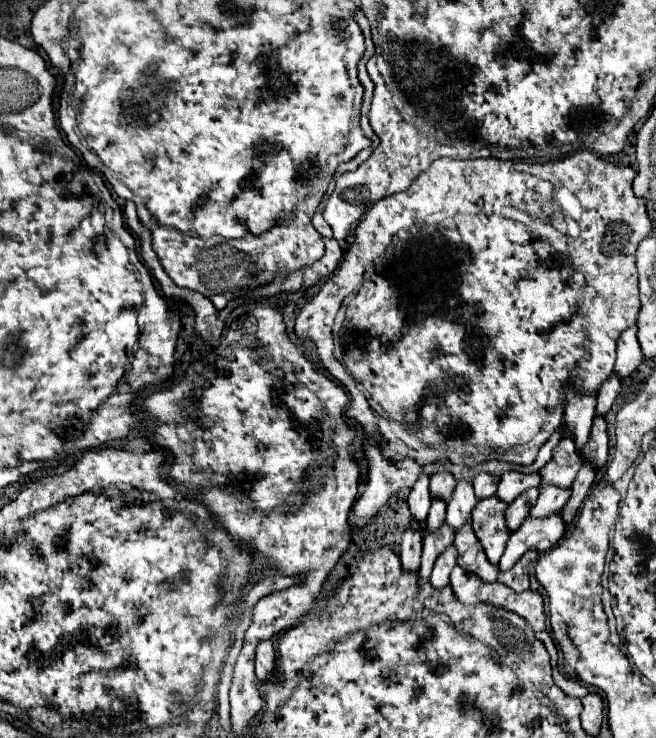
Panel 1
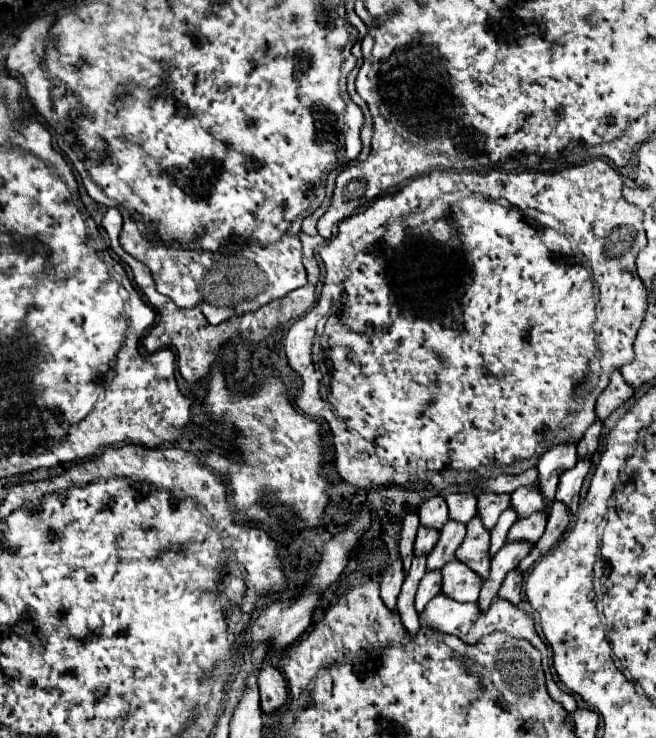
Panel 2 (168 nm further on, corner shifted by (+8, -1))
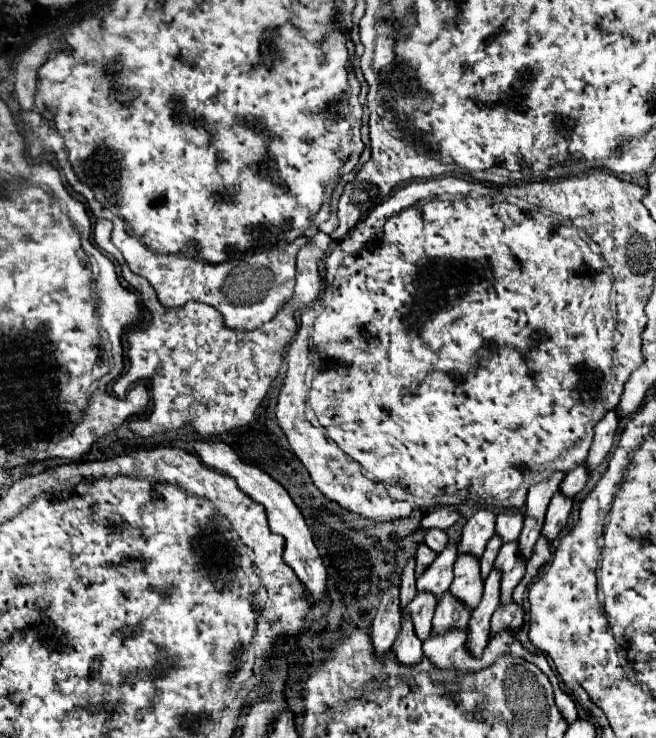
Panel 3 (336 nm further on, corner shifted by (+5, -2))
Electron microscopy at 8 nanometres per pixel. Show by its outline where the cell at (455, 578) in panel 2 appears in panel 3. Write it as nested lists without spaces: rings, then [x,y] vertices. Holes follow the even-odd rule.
[[[446,590],[446,594],[442,594],[442,598],[436,606],[432,630],[440,632],[448,626],[468,626],[470,614],[472,614],[472,610],[468,610],[466,604],[456,600],[456,596],[450,590]]]

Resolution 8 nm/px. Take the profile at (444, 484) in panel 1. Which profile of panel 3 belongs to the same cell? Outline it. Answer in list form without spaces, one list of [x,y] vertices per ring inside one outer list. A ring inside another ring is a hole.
[[[428,528],[426,534],[424,534],[424,542],[434,550],[434,552],[440,552],[444,550],[446,542],[448,542],[448,536],[444,530],[438,530],[438,528]]]

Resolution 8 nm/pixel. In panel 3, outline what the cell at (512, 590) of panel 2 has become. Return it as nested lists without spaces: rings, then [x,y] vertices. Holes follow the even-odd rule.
[[[512,600],[496,608],[492,616],[492,630],[500,630],[500,626],[512,626],[512,630],[518,630],[522,622],[524,622],[524,608]]]

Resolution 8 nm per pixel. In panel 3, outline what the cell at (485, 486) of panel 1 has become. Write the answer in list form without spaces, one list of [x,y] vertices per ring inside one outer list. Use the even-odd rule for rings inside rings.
[[[438,506],[438,508],[434,508],[432,512],[428,512],[428,514],[422,518],[422,528],[432,528],[432,526],[436,526],[436,528],[446,530],[446,528],[450,528],[452,524],[456,524],[458,520],[460,520],[460,512],[458,512],[458,510],[454,510],[454,508],[450,508],[450,506]]]

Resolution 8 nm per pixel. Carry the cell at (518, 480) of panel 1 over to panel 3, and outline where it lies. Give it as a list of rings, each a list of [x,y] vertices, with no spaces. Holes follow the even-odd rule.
[[[478,510],[464,526],[462,538],[458,542],[458,552],[470,552],[480,558],[488,540],[494,536],[494,528],[496,514],[490,510]]]

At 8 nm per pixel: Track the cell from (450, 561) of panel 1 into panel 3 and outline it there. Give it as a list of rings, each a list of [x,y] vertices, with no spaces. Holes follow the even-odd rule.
[[[418,592],[414,596],[414,600],[402,610],[404,616],[410,616],[414,622],[414,630],[416,636],[420,640],[428,638],[430,630],[432,630],[432,616],[434,616],[434,608],[436,608],[436,596],[432,592]]]

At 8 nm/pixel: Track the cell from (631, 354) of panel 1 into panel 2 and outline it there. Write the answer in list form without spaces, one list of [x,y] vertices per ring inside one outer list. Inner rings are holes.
[[[619,371],[613,373],[609,387],[599,395],[595,415],[603,423],[613,411],[617,411],[629,397],[633,395],[633,389],[623,381],[623,375]]]

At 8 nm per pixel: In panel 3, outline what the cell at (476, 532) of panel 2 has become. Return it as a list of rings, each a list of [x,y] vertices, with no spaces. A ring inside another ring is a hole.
[[[460,554],[454,564],[454,580],[450,586],[452,594],[462,600],[466,606],[476,608],[482,590],[484,590],[484,580],[480,576],[480,560],[472,554]]]

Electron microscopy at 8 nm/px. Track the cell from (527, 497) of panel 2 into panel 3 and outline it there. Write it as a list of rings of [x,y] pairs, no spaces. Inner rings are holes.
[[[506,510],[496,518],[496,534],[502,536],[504,542],[516,540],[524,526],[524,512],[522,510]]]

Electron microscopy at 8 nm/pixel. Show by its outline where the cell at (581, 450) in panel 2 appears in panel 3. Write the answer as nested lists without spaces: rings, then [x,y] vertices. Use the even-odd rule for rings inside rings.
[[[580,462],[576,468],[572,468],[566,474],[564,482],[560,484],[560,490],[568,496],[576,496],[584,488],[586,480],[588,480],[588,466],[586,466],[586,462]]]

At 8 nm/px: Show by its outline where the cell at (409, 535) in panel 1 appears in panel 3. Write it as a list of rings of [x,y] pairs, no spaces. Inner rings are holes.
[[[390,586],[378,604],[378,612],[372,624],[372,642],[376,656],[382,658],[382,654],[392,648],[394,638],[400,630],[400,620],[402,620],[402,608],[400,608],[400,588]]]

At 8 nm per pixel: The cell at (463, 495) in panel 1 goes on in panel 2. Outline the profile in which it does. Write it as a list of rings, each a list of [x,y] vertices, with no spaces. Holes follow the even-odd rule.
[[[447,521],[445,527],[441,529],[441,537],[439,537],[437,547],[427,557],[427,571],[443,569],[443,565],[447,561],[451,561],[451,557],[455,555],[463,537],[465,537],[465,525],[457,523],[457,521]]]

